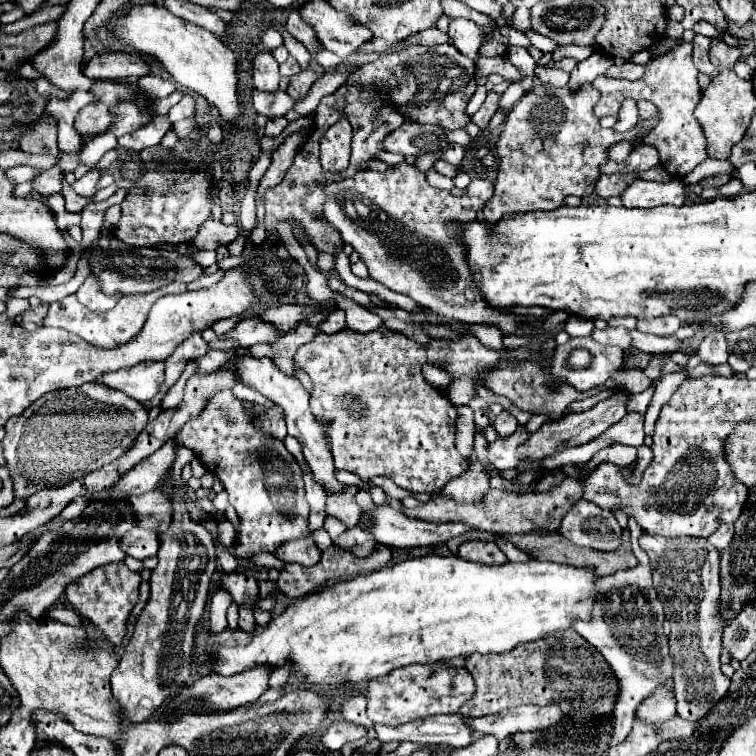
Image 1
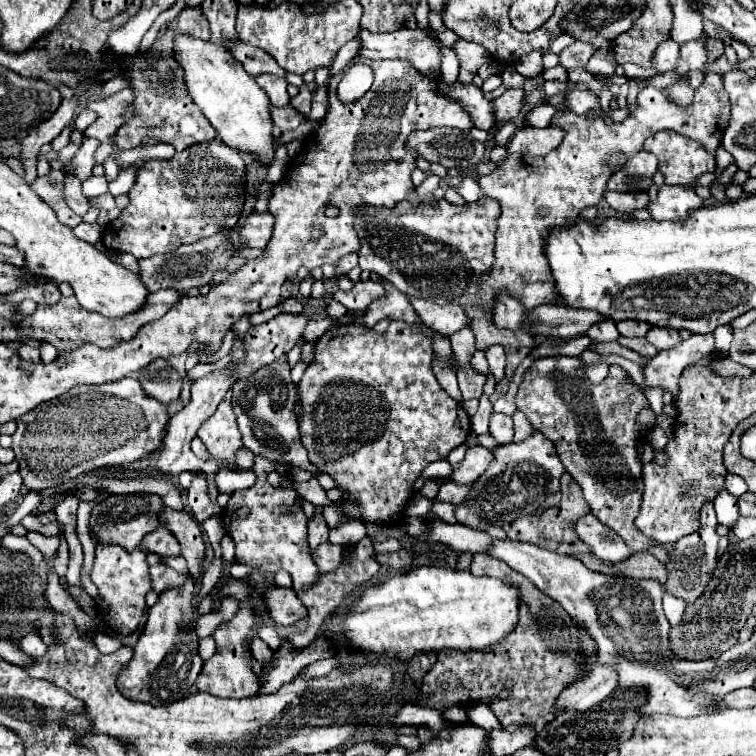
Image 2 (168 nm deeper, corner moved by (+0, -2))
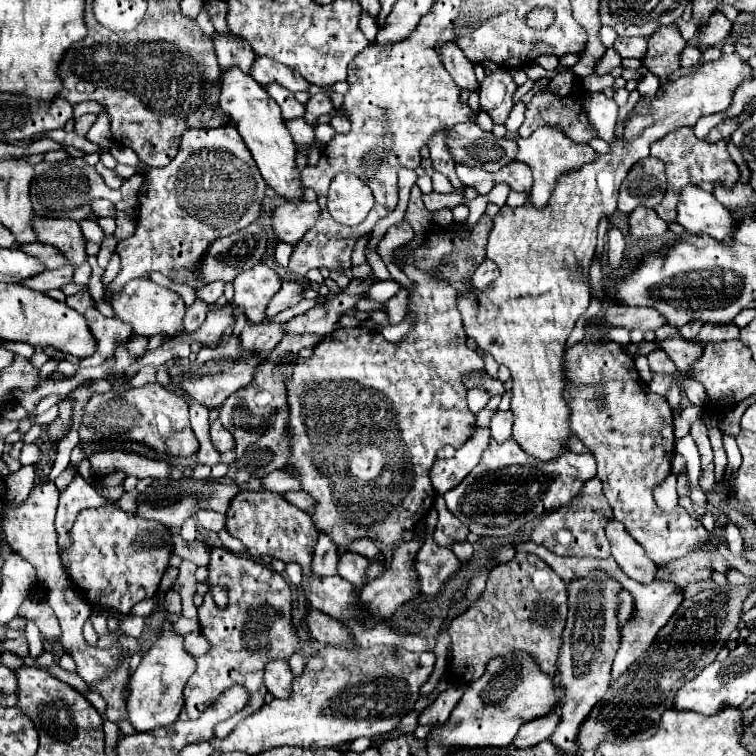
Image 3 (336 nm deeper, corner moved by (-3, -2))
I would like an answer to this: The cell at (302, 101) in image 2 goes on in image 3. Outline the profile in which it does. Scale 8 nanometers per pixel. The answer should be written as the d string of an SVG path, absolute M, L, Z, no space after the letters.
M315 93L307 103L305 103L305 121L309 125L315 125L319 115L327 115L333 111L333 105L325 93Z

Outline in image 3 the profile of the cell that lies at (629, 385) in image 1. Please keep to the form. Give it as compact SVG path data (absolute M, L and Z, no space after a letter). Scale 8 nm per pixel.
M589 333L581 343L565 351L563 371L565 371L563 395L571 409L569 429L591 451L591 455L597 461L597 477L603 483L603 493L611 505L613 519L625 525L625 531L645 549L645 553L653 563L661 565L685 557L695 547L697 541L707 537L705 527L701 525L699 519L693 519L683 507L677 507L667 515L653 501L653 487L659 485L669 473L673 443L675 443L673 411L669 403L647 387L647 383L639 377L635 369L635 361L625 353L621 353L621 345L611 341L603 333L595 333L595 335Z

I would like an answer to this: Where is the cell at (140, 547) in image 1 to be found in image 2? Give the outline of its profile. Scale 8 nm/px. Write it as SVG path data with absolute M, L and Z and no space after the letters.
M158 527L158 531L152 531L150 535L146 535L146 539L142 539L140 547L146 547L150 553L158 553L162 557L182 555L178 539L166 527Z

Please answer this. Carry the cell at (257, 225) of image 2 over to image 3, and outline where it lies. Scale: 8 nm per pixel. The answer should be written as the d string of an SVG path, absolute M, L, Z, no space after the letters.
M285 201L271 213L273 237L281 243L295 243L319 217L317 203L293 203Z

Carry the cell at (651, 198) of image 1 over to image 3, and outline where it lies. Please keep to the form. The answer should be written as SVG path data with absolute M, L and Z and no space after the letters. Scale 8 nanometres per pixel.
M697 185L683 187L677 203L677 223L689 233L707 233L719 241L729 239L735 229L731 213Z

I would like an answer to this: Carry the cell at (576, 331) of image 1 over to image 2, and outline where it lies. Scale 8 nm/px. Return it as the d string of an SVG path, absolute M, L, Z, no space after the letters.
M617 341L608 343L594 342L590 349L592 352L601 355L618 355L629 359L638 365L644 365L644 357L642 357L642 355L639 355L635 351L620 345Z

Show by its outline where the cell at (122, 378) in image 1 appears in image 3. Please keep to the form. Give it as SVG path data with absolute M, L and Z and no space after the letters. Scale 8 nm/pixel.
M231 335L229 341L221 347L215 349L201 349L201 353L197 355L195 361L187 361L187 359L179 359L175 361L175 367L169 371L171 375L171 387L173 391L177 391L177 387L183 393L189 393L189 397L193 397L195 401L199 401L203 407L213 409L217 405L221 405L231 393L235 393L237 389L241 389L243 385L247 385L253 379L253 367L255 363L263 361L263 357L251 357L247 359L241 357L241 349L239 349L239 337Z

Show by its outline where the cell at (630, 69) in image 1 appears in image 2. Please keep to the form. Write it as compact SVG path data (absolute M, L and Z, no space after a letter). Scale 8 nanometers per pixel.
M668 39L666 43L658 47L656 57L654 57L654 67L658 71L672 71L678 65L678 55L680 55L680 45Z

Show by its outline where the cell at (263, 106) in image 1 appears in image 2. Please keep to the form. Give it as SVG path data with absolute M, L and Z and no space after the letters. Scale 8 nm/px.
M286 105L286 107L270 107L270 113L272 113L272 119L274 119L274 125L280 129L280 131L290 131L290 129L296 129L304 117L292 107L292 105Z

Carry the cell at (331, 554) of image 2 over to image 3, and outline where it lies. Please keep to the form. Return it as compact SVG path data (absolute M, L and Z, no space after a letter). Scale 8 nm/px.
M345 551L345 555L339 555L337 561L337 575L353 583L355 587L363 587L365 583L365 571L367 571L369 561L353 551Z

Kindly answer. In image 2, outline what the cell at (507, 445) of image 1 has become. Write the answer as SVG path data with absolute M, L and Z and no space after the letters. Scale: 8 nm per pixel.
M470 447L466 451L466 457L452 467L452 473L448 479L452 479L458 485L466 485L466 483L474 483L488 467L488 463L492 461L492 455L488 449L484 447Z

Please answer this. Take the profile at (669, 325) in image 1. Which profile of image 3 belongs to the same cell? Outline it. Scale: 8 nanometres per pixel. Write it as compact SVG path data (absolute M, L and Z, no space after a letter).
M671 335L669 339L657 339L661 349L669 355L669 359L677 365L679 371L689 371L691 363L703 353L703 347L683 339L681 335Z

